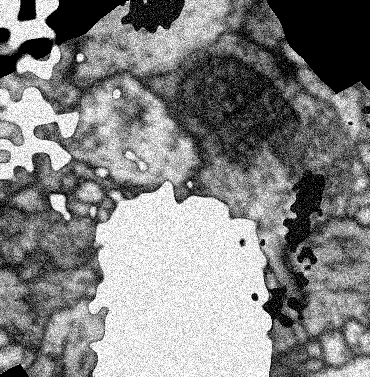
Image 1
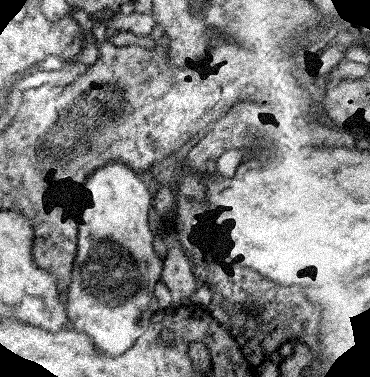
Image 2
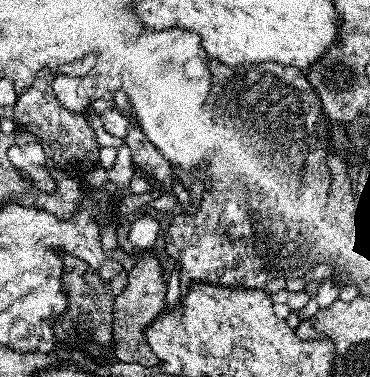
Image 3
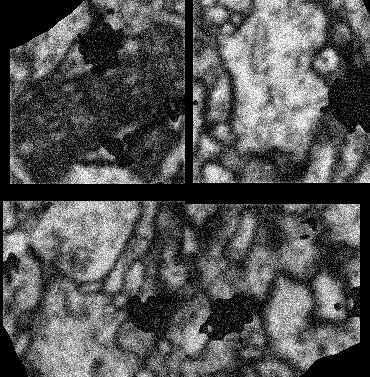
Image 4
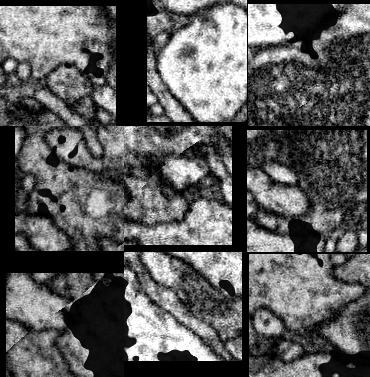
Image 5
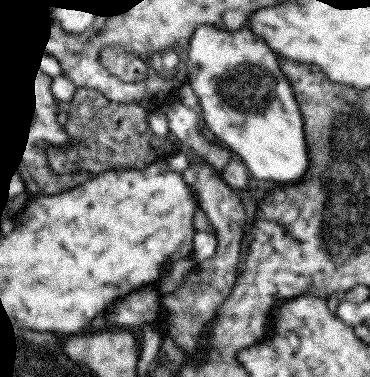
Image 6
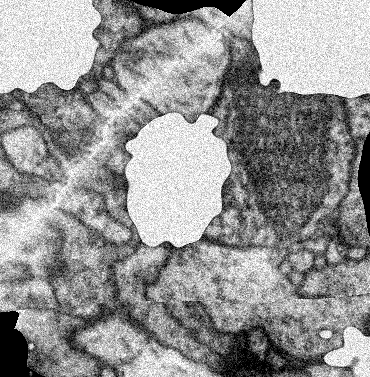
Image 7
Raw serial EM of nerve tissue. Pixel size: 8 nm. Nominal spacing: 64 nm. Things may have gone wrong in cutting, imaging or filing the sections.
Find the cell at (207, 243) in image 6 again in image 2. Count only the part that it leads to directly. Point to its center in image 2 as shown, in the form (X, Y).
(226, 164)

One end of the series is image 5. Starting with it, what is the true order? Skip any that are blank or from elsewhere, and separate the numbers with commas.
5, 4, 7, 3, 1, 6, 2

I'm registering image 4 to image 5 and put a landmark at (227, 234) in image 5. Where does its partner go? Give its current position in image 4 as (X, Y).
(255, 115)

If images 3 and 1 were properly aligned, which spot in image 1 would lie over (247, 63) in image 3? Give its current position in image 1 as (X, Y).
(179, 61)

